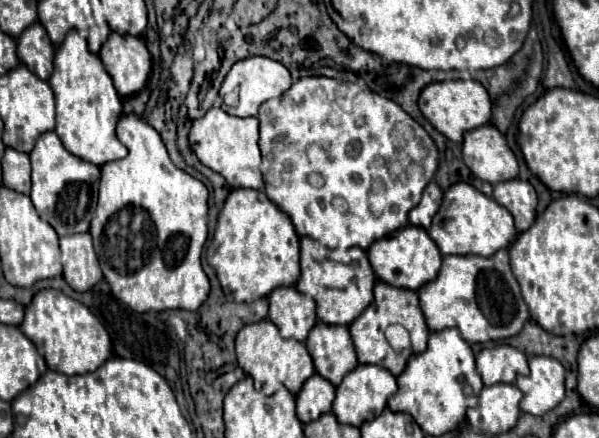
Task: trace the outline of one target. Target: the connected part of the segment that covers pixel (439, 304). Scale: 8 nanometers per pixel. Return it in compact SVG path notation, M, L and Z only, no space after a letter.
M505 248L497 250L489 258L475 254L443 256L437 278L427 282L417 294L431 332L453 328L455 324L467 342L487 342L515 336L529 320L529 310L509 268L509 256Z

